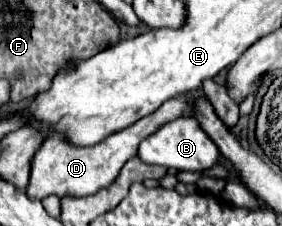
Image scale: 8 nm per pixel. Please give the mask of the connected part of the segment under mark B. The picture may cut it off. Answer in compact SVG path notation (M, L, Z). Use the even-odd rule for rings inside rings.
M175 118L175 122L167 122L159 132L147 136L141 142L137 156L147 164L167 166L171 170L205 170L217 162L219 150L195 118Z

